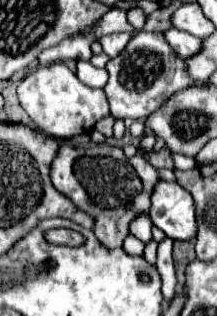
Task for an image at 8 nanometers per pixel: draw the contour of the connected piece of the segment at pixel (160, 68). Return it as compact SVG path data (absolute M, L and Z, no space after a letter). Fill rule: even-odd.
M138 32L136 38L128 42L126 50L122 50L116 58L108 60L106 70L110 74L104 92L110 102L110 112L114 118L148 118L170 94L192 86L194 80L184 72L184 60L178 58L168 42L164 42L162 34L156 32ZM126 54L126 58L122 58Z

